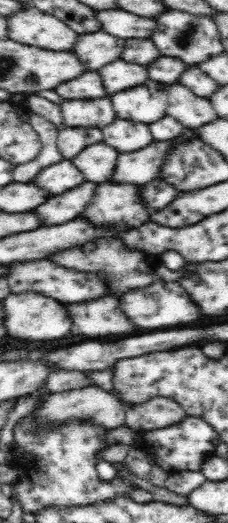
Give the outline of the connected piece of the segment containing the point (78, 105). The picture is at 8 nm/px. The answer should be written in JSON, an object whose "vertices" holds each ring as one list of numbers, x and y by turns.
{"vertices":[[103,97,93,100,63,99,60,103,63,127,97,127,102,130,118,118,111,104,109,98]]}

